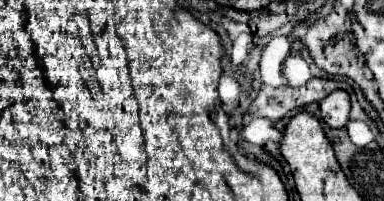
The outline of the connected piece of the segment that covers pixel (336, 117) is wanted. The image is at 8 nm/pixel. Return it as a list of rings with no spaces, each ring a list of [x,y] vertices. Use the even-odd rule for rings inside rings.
[[[337,89],[327,99],[323,99],[319,105],[321,105],[321,117],[329,127],[345,127],[349,123],[351,99],[347,91]]]

